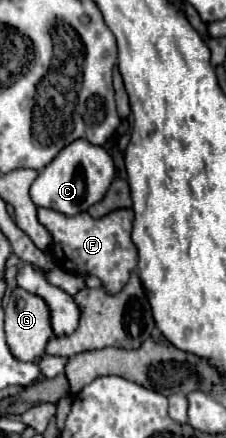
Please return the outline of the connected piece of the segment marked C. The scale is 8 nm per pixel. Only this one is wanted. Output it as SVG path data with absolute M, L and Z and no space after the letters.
M75 140L65 146L31 184L31 200L39 208L49 208L71 218L81 212L87 212L93 204L103 200L113 178L115 166L111 156L101 146L93 146L87 140Z

